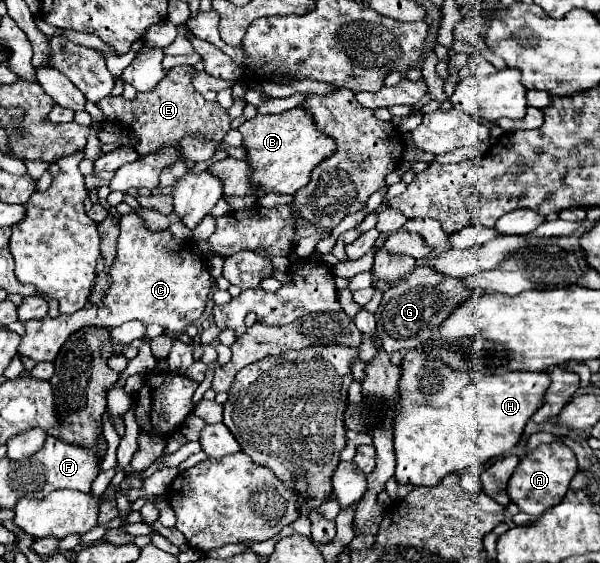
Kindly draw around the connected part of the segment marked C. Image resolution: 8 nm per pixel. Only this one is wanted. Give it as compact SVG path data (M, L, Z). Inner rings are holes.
M137 213L123 215L119 229L121 235L117 241L117 257L111 265L113 281L103 299L103 305L95 307L87 303L83 309L69 315L25 321L25 335L21 337L19 345L21 357L31 357L33 361L53 361L69 333L85 325L101 325L113 329L125 321L139 319L145 325L157 323L167 333L181 333L203 315L207 297L211 293L211 275L205 261L193 255L187 243L185 247L177 243L169 231L147 231Z

